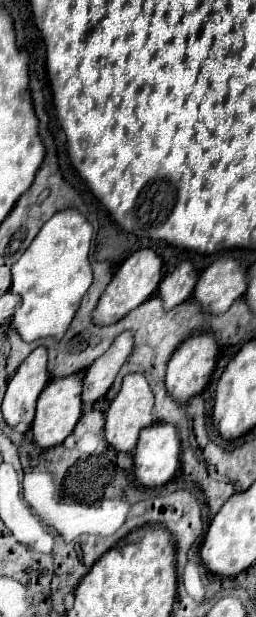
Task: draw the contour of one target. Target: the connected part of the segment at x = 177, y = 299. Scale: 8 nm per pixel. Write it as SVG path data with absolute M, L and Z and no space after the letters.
M183 261L171 275L167 275L161 281L161 287L157 291L159 299L163 301L163 309L171 311L173 307L177 307L185 299L189 299L193 295L197 277L199 275L197 275L197 271L193 269L193 265L189 261Z

